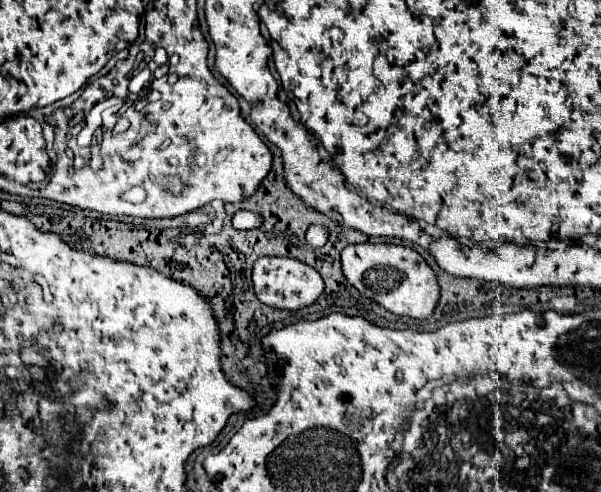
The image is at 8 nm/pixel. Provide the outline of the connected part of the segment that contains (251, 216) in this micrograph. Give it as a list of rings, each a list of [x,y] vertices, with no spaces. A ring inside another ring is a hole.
[[[238,211],[232,219],[232,225],[236,229],[254,229],[254,227],[260,227],[262,225],[262,215],[254,213],[254,211]]]

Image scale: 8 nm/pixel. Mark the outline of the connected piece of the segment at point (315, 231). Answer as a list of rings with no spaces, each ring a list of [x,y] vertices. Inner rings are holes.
[[[310,225],[306,231],[306,241],[312,247],[324,247],[328,241],[328,229],[324,225]]]

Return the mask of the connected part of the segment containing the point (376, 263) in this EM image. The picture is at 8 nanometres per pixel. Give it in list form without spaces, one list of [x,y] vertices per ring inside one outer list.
[[[390,243],[350,245],[342,251],[342,269],[352,287],[396,315],[426,319],[438,305],[440,287],[436,273],[430,269],[424,257],[410,247]]]

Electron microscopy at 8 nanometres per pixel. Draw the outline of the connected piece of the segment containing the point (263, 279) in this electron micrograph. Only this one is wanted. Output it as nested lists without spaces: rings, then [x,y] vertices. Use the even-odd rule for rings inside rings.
[[[264,256],[256,259],[252,270],[252,282],[256,297],[264,305],[278,307],[278,309],[290,309],[290,311],[312,305],[324,291],[324,281],[316,269],[308,267],[302,261],[286,259],[286,257]]]

